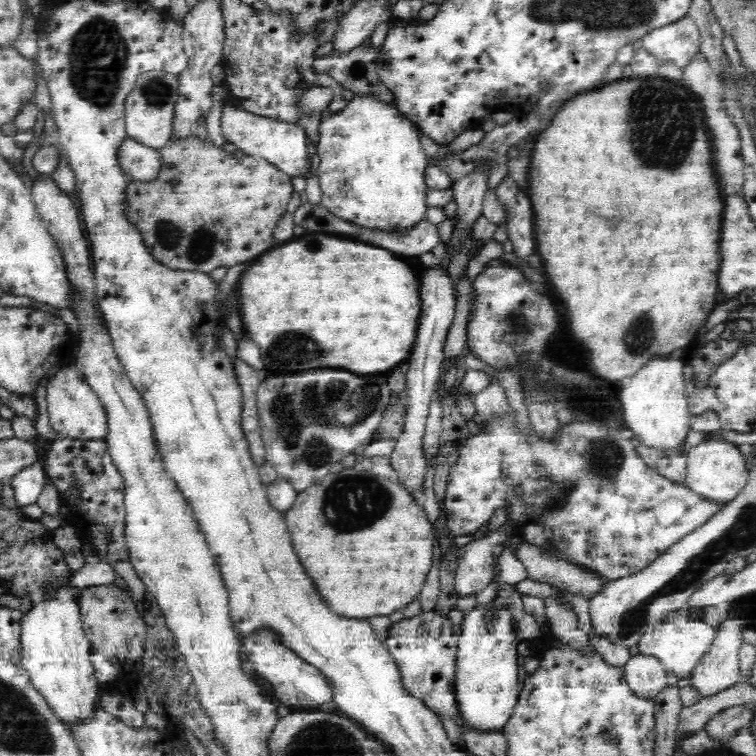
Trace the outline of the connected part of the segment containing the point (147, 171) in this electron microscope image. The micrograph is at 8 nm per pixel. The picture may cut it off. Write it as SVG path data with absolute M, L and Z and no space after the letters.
M124 135L118 143L115 159L118 168L128 179L147 181L159 167L157 149L146 146L136 139Z

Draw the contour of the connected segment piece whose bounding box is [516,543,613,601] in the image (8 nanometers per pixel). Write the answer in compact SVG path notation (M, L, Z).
M521 544L516 550L516 556L528 570L527 578L530 580L547 582L589 601L602 594L602 590L613 582L610 577L596 570L579 568L576 564L570 564L527 544Z

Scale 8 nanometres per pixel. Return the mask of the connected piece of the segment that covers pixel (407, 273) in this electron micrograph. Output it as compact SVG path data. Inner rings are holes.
M306 232L304 238L279 244L270 251L262 253L260 258L255 257L247 267L241 272L235 289L235 300L237 310L242 322L242 334L245 340L251 341L260 351L260 361L262 366L270 375L294 375L314 368L346 368L350 372L358 374L376 374L376 372L386 372L392 370L407 360L408 348L412 348L414 336L416 336L416 324L421 312L421 299L418 300L420 277L419 273L408 266L401 257L397 257L389 250L382 247L375 247L373 244L364 242L348 242L348 240L338 240L338 238L328 238L322 236L322 232Z

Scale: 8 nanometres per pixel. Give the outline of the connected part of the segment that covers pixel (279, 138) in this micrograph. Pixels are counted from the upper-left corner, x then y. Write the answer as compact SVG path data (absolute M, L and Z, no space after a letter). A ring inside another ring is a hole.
M226 106L222 118L222 135L228 142L240 147L246 154L262 156L276 165L278 169L294 178L310 180L314 174L318 176L318 169L312 170L312 157L308 152L306 131L294 121L278 121L268 117L256 116L244 109L236 110Z

